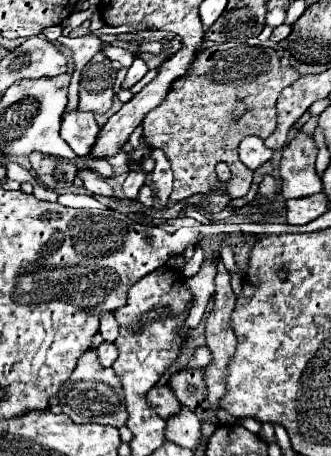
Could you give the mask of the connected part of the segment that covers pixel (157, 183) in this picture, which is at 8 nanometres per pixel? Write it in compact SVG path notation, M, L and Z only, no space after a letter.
M152 148L150 152L150 158L154 158L156 166L150 174L150 180L152 180L152 188L156 192L156 198L160 202L162 208L168 208L168 198L170 198L170 192L172 192L172 186L174 186L174 178L172 178L172 170L170 170L170 164L164 156L164 152Z

